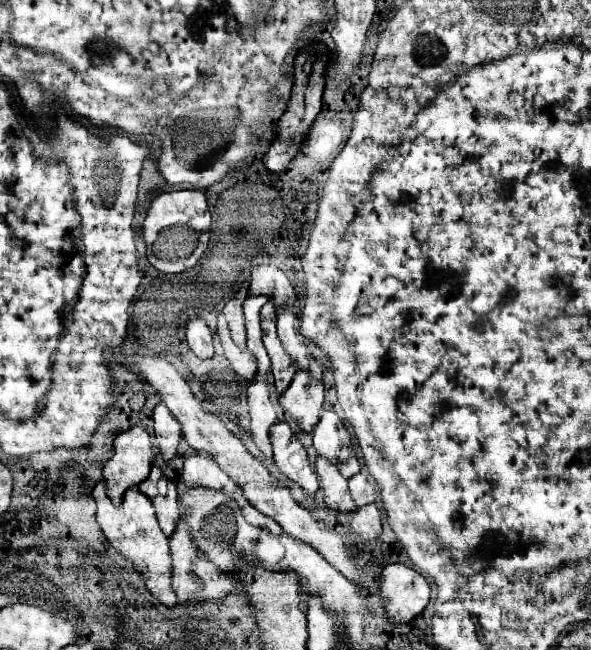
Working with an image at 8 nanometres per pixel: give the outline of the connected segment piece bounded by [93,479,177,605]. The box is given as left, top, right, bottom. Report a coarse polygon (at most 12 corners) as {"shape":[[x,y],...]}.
{"shape":[[137,487],[121,503],[93,489],[109,543],[145,575],[147,589],[175,605],[169,537]]}

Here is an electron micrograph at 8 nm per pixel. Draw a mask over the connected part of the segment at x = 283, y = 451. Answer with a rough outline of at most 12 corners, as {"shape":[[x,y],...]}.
{"shape":[[289,423],[273,425],[275,465],[309,495],[319,479]]}

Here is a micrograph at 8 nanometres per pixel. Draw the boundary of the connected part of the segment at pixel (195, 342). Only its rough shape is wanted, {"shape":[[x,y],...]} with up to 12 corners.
{"shape":[[203,317],[187,321],[187,345],[213,357],[213,333]]}

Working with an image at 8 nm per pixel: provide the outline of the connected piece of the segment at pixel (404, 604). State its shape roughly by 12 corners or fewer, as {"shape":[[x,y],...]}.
{"shape":[[403,563],[383,569],[379,595],[395,623],[429,603],[427,579]]}

